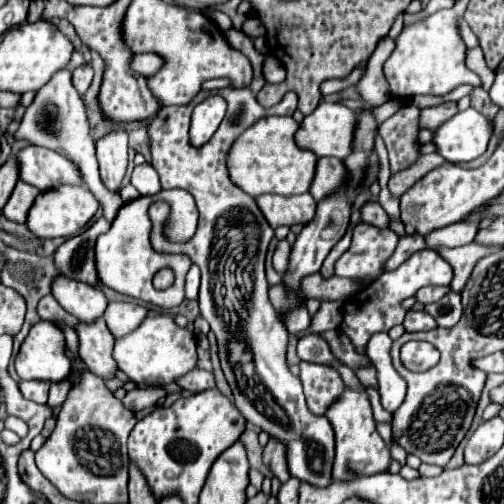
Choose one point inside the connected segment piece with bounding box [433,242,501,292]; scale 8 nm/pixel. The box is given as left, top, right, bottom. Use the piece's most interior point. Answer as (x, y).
(462, 259)

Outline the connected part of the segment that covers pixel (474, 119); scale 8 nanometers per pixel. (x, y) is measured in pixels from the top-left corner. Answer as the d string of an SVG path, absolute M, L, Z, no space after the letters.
M467 108L433 130L433 144L447 162L463 164L485 154L491 134L491 120L475 108Z

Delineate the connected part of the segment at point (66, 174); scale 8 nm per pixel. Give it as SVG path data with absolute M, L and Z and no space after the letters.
M25 146L15 154L15 160L19 180L39 188L41 192L57 188L59 184L83 184L77 166L53 150Z

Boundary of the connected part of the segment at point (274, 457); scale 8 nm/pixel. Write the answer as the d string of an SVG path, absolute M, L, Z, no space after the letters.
M269 440L269 444L263 450L263 460L265 464L271 468L271 472L281 480L287 482L289 474L287 474L287 462L285 462L285 448L281 442L277 440Z

